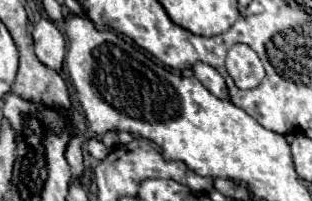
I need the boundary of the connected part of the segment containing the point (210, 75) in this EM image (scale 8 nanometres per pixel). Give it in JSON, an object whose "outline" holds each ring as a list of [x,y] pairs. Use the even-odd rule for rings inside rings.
{"outline":[[[197,62],[193,66],[193,72],[195,72],[195,78],[209,90],[213,92],[217,98],[221,100],[229,100],[229,92],[227,92],[227,84],[223,80],[223,76],[209,64],[203,64],[203,62]]]}

